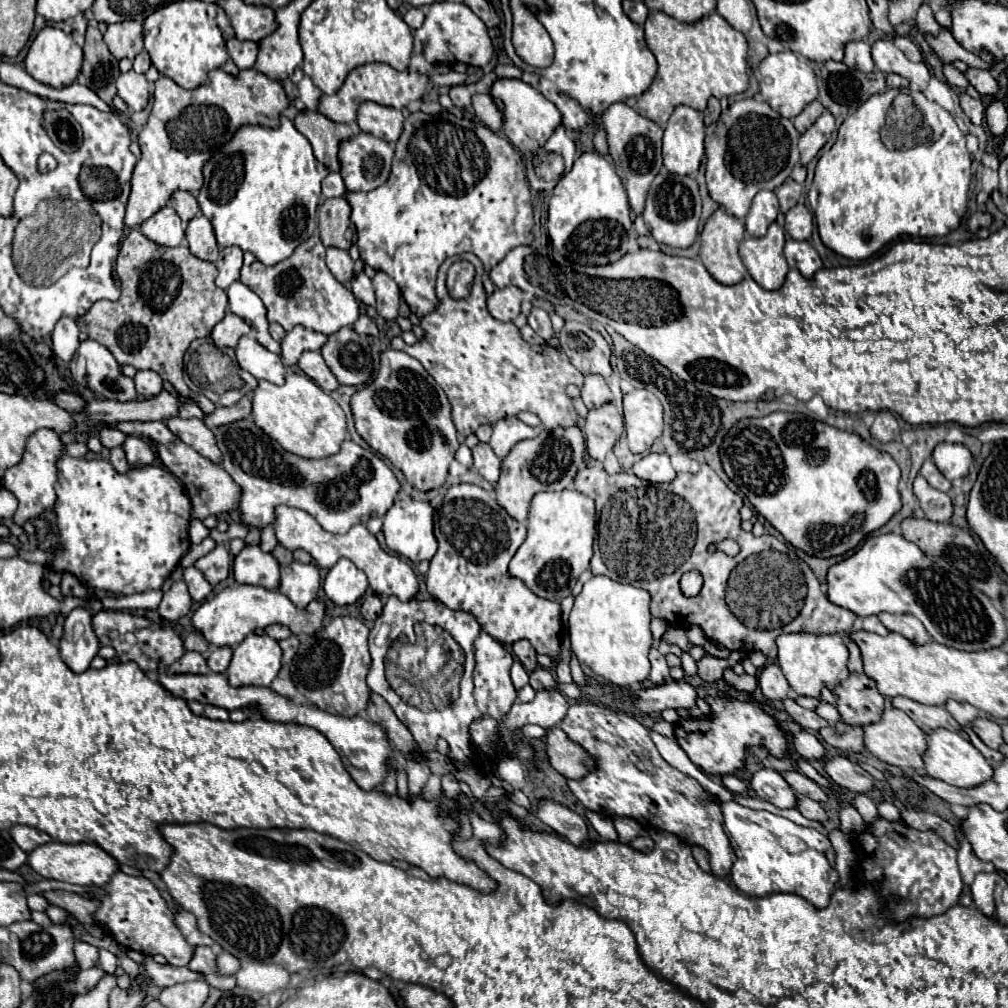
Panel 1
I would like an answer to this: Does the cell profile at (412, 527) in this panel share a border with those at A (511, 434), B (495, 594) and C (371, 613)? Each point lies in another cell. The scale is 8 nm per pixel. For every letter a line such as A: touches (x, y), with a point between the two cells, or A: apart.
A: apart
B: touches (434, 535)
C: apart

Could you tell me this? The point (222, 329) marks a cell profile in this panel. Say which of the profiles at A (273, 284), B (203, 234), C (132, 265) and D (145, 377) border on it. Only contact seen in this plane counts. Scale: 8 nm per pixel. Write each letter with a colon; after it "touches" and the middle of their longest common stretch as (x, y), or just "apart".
A: apart
B: apart
C: touches (217, 323)
D: apart

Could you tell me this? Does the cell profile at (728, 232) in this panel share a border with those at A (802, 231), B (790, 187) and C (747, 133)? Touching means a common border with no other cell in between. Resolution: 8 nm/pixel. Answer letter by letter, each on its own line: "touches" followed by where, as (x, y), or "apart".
A: apart
B: apart
C: touches (729, 213)

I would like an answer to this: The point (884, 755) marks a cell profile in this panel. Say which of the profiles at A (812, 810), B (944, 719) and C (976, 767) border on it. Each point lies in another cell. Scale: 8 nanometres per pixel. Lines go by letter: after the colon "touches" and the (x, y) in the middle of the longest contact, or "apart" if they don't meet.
A: apart
B: touches (908, 716)
C: touches (924, 752)

